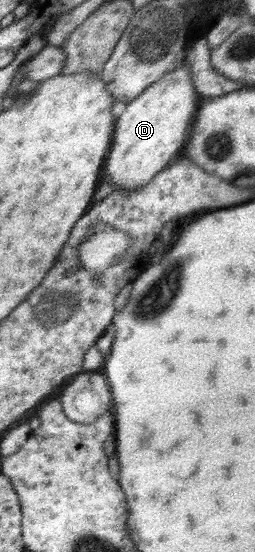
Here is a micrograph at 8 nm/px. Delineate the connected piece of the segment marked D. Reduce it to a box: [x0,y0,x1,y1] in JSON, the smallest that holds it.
[102,56,200,191]

